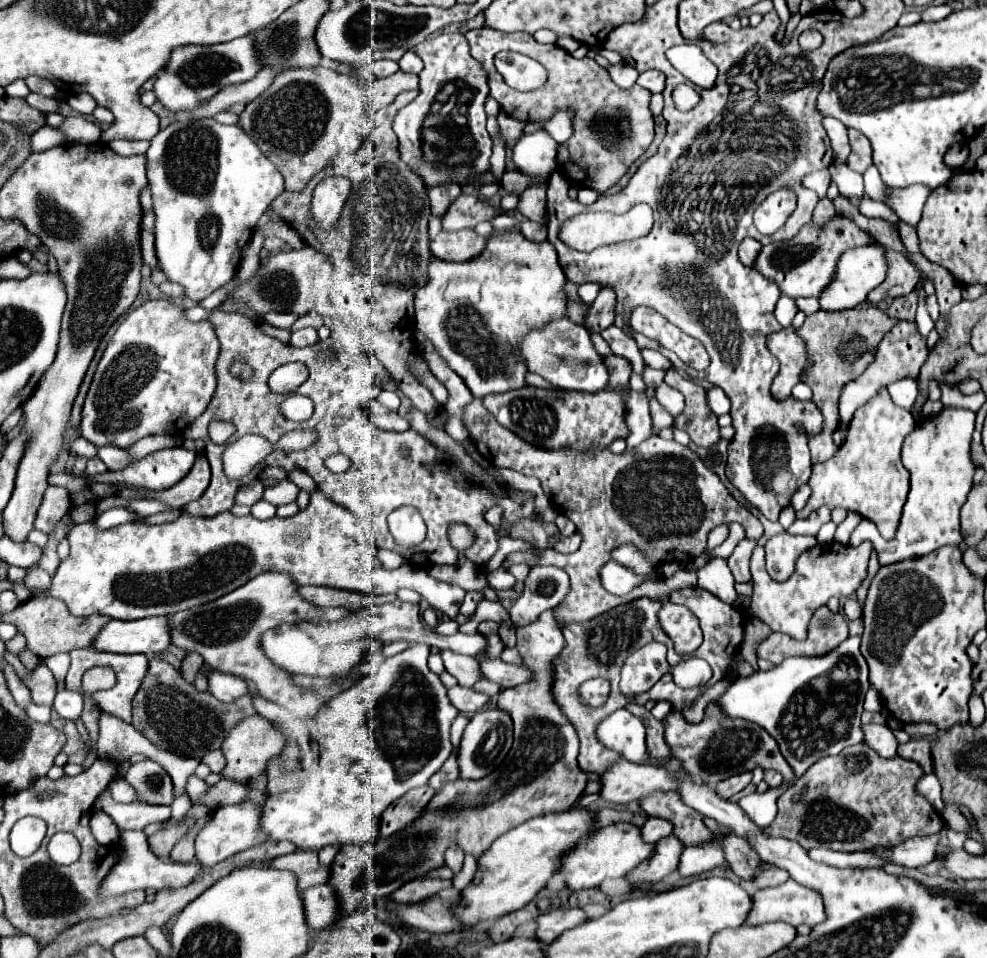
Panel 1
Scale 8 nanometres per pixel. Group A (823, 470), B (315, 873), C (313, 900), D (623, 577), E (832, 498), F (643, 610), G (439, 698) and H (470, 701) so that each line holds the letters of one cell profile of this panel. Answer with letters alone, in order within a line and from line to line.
A E
B
C
D
F
G
H

